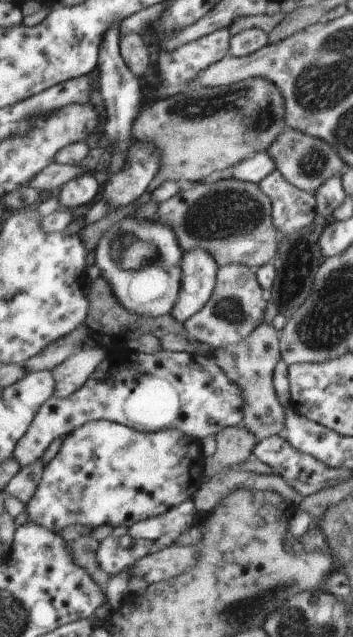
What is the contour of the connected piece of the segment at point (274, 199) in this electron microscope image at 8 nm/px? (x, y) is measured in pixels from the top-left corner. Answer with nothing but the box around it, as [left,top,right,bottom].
[259,170,317,235]

